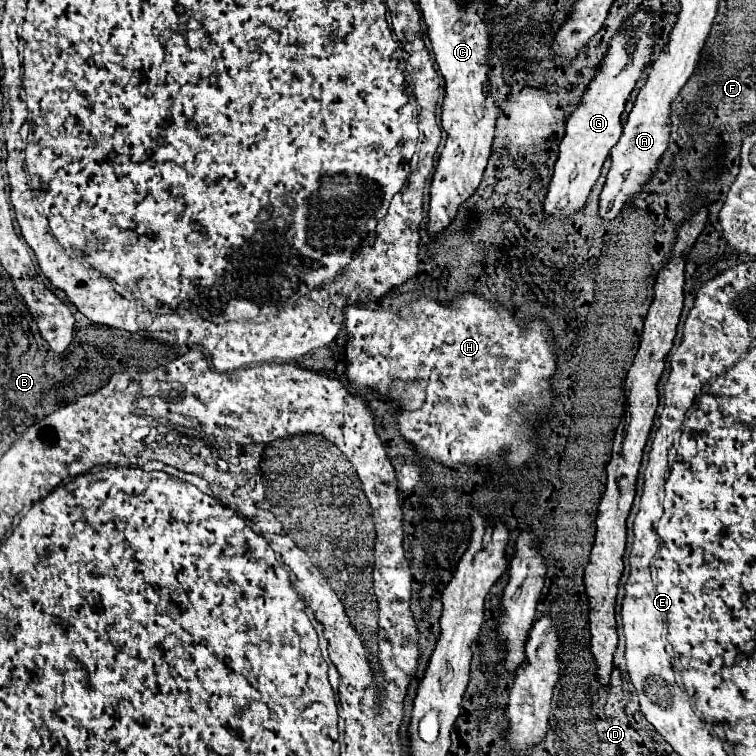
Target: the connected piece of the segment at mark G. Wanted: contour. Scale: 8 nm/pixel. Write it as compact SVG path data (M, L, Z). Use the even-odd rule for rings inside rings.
M638 10L626 24L624 28L612 38L612 44L608 48L608 54L586 88L582 96L582 104L576 108L576 112L570 116L566 124L566 136L560 142L560 154L554 166L554 174L548 186L548 194L544 198L544 214L550 216L560 216L560 218L572 218L578 214L584 206L586 200L600 178L602 164L606 156L610 154L610 148L618 142L622 134L622 124L620 124L620 114L624 112L624 104L644 72L646 64L650 62L652 56L652 44L654 44L654 30L652 30L652 12ZM632 36L638 36L636 44L632 44Z

